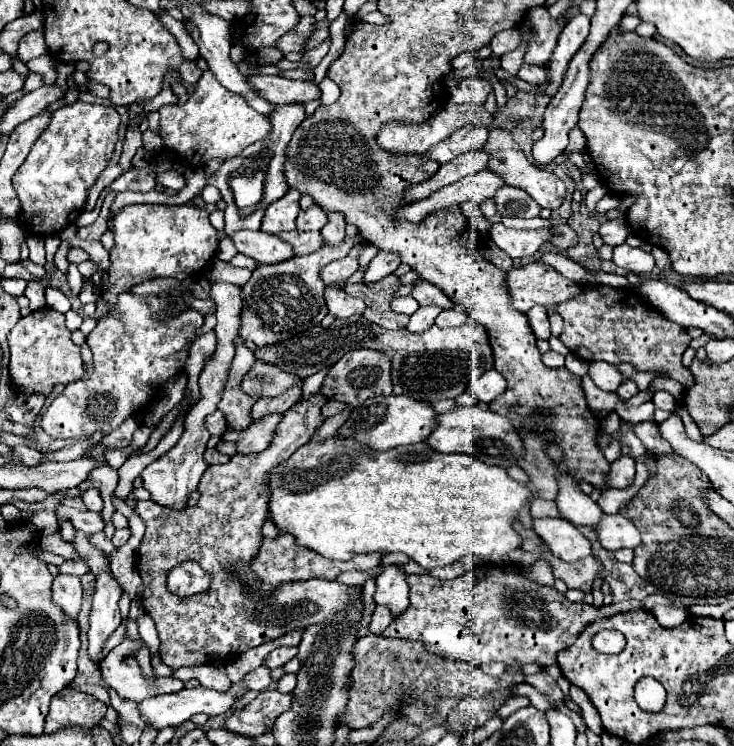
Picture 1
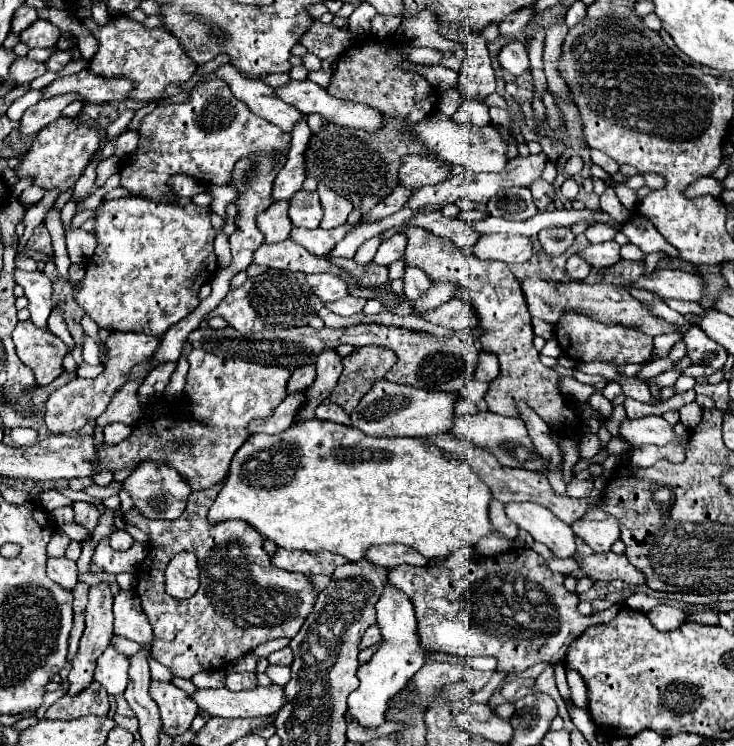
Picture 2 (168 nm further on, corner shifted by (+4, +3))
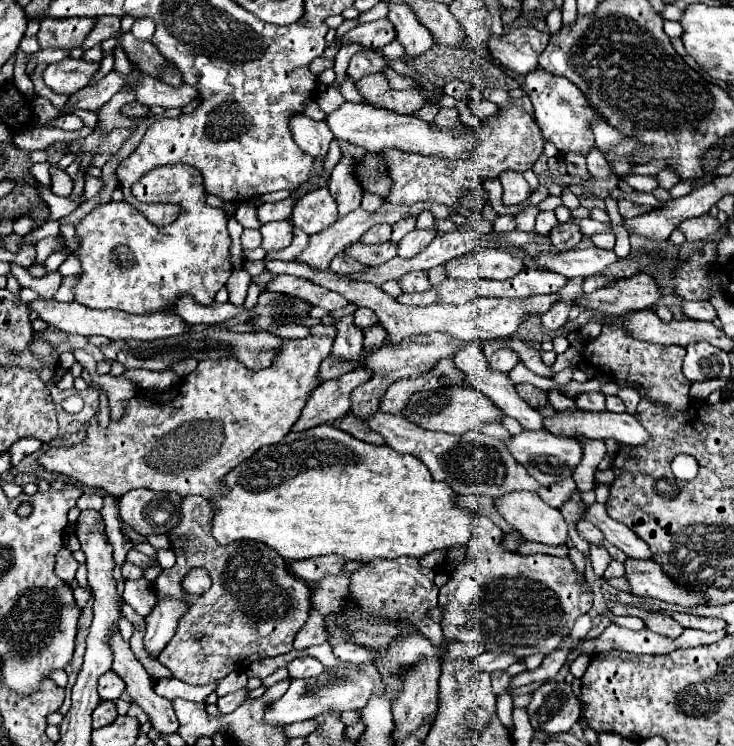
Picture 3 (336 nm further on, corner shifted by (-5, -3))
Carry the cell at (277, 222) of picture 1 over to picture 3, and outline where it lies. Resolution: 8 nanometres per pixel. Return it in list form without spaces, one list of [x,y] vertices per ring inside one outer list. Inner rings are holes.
[[[287,220],[263,224],[259,230],[261,230],[261,234],[263,234],[261,248],[263,248],[265,252],[283,250],[283,248],[287,248],[287,246],[291,244],[291,240],[293,240],[293,226],[291,226],[291,222],[287,222]]]

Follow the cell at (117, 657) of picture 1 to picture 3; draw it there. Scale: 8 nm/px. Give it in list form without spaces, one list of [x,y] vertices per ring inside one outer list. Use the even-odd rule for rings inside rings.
[[[109,670],[99,678],[99,688],[97,690],[99,690],[99,696],[103,700],[117,700],[125,690],[125,682],[113,670]]]

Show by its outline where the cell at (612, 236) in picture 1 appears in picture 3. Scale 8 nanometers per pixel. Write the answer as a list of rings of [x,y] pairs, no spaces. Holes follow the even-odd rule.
[[[601,232],[601,234],[595,234],[595,236],[591,236],[591,240],[593,240],[593,244],[595,244],[597,248],[613,250],[613,246],[615,246],[615,236],[613,236],[611,232]]]

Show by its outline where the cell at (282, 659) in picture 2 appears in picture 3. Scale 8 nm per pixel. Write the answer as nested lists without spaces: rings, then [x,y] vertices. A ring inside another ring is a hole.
[[[295,658],[293,662],[289,662],[287,666],[289,676],[291,678],[311,678],[311,676],[319,676],[319,672],[323,672],[323,664],[317,658]]]

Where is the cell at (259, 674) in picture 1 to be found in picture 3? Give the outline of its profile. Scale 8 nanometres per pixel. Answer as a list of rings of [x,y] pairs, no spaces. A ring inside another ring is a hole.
[[[239,690],[239,692],[233,692],[233,694],[227,694],[223,698],[217,700],[217,708],[219,708],[219,714],[229,714],[233,712],[239,704],[245,702],[245,696],[247,696],[247,690]]]

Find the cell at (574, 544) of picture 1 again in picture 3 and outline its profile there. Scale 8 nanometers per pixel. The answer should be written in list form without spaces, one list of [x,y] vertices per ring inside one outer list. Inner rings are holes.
[[[519,490],[495,498],[497,512],[527,540],[541,544],[565,544],[567,524],[557,508],[547,506],[537,494]]]

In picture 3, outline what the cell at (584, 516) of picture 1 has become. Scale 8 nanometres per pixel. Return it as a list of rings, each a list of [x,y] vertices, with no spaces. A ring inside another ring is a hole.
[[[469,342],[469,344],[467,344],[465,348],[461,348],[461,350],[455,354],[455,358],[453,358],[455,368],[465,374],[467,384],[471,384],[471,386],[475,386],[477,390],[481,390],[483,394],[487,394],[507,416],[515,418],[525,430],[543,430],[543,416],[541,416],[535,408],[531,408],[531,406],[517,394],[515,384],[511,382],[509,374],[491,370],[485,360],[487,360],[487,358],[485,358],[485,354],[483,354],[483,344],[481,344],[481,342]]]

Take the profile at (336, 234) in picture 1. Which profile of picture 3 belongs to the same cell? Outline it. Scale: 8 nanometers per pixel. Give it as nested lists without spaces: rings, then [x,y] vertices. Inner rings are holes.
[[[343,156],[339,164],[333,168],[331,178],[329,178],[329,192],[337,200],[339,208],[339,218],[347,216],[361,204],[361,194],[363,188],[359,180],[355,178],[355,158]]]

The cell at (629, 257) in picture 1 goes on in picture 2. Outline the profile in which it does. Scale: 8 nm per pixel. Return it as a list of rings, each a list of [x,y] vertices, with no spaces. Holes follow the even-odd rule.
[[[614,240],[604,242],[604,244],[590,244],[588,248],[580,250],[580,254],[586,254],[586,258],[590,258],[590,264],[596,268],[606,268],[622,260],[620,244],[616,244]]]

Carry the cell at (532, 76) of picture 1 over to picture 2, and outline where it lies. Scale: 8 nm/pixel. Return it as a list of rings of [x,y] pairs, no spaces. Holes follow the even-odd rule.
[[[522,42],[506,44],[498,54],[498,62],[504,70],[508,70],[514,76],[520,76],[530,66],[528,64],[528,52],[526,52]]]

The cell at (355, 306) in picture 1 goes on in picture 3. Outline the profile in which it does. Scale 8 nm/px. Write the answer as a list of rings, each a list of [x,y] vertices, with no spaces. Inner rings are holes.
[[[357,308],[357,312],[355,312],[355,324],[357,324],[359,328],[373,326],[373,324],[377,324],[377,316],[375,316],[375,312],[371,312],[369,308]]]

